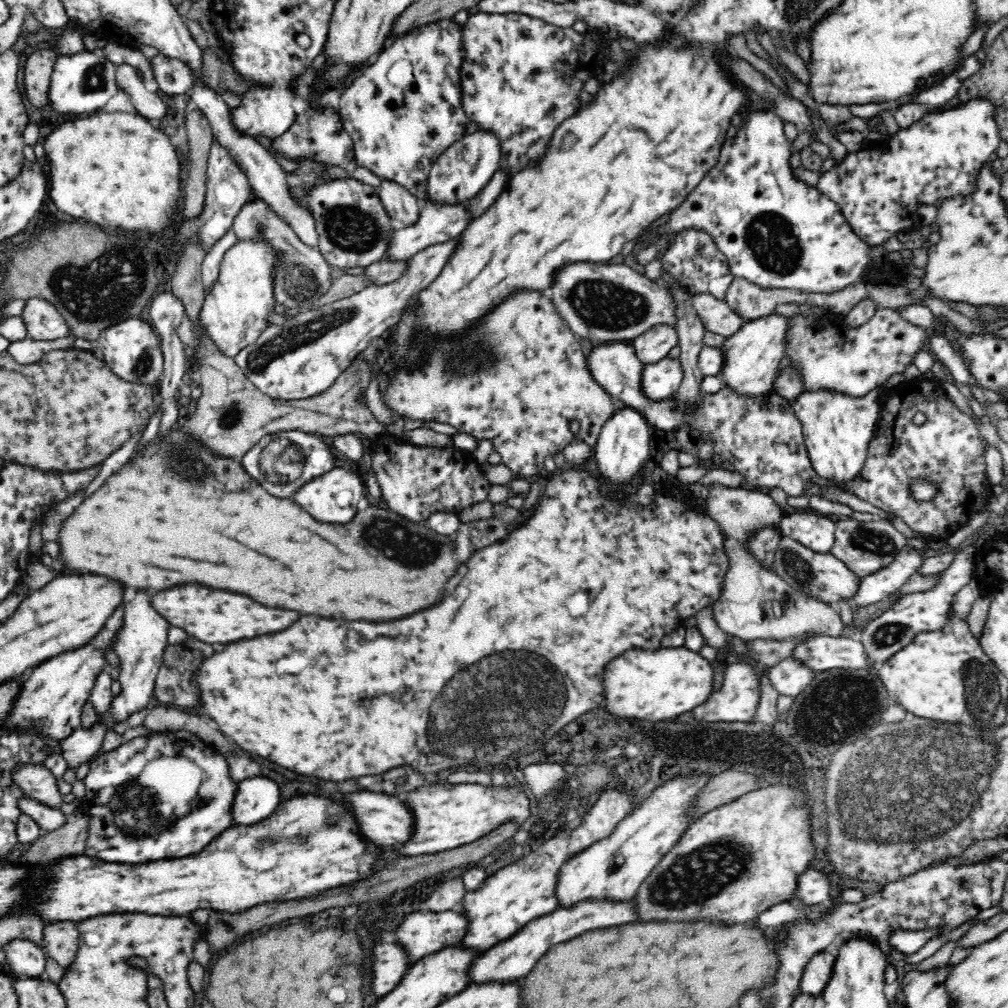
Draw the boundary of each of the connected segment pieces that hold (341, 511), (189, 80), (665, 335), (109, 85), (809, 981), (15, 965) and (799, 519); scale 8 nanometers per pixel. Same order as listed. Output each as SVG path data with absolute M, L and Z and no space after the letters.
M334 467L332 470L306 482L292 491L292 502L310 512L312 518L320 522L348 522L354 512L364 503L364 482L360 477L348 470L340 467Z
M162 53L149 58L149 68L158 83L159 93L170 97L184 94L193 86L193 76L187 64Z
M660 323L651 326L644 334L634 338L629 344L636 350L636 354L642 363L650 365L668 357L670 351L679 346L679 337L675 325Z
M80 51L74 54L62 55L56 59L51 74L49 108L56 112L92 112L104 108L108 100L112 100L121 90L115 81L117 65L101 51Z
M825 951L812 955L805 964L806 968L800 977L797 994L821 996L830 982L830 976L834 973L835 960L836 957Z
M26 938L10 939L4 946L6 953L5 968L14 976L27 974L28 977L38 977L45 972L47 954L40 945Z
M785 514L777 526L787 536L815 553L830 553L835 542L835 522L822 514Z

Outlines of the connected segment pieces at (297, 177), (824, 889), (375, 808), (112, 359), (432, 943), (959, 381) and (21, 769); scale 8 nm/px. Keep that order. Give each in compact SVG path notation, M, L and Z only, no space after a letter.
M296 157L292 162L296 164L296 169L287 173L289 195L298 207L310 212L308 194L312 188L329 182L322 176L330 172L331 166L324 161L316 161L316 157Z
M810 868L800 876L796 896L806 905L829 905L831 903L830 888L832 886L827 872Z
M364 790L360 791L360 794L352 794L352 796L346 796L346 798L354 806L354 810L358 814L358 820L360 820L362 834L368 840L374 841L382 848L404 846L406 842L412 840L414 830L416 830L415 815L410 809L410 805L406 804L404 800L400 800L398 796Z
M129 318L119 322L116 326L110 326L110 328L101 332L94 346L102 350L102 356L104 356L104 360L109 369L118 376L118 378L126 382L146 384L154 387L158 383L158 380L162 378L164 359L161 341L157 336L157 332L152 329L151 323L147 323L144 319Z
M448 909L445 911L428 911L422 913L420 911L412 911L405 915L405 920L396 928L396 941L408 951L408 955L411 956L413 963L417 963L420 958L424 958L429 954L438 952L447 946L461 943L462 938L466 936L468 932L468 915L466 911L456 911L454 909Z
M934 334L928 340L928 343L931 352L942 362L949 378L954 383L961 388L967 385L967 383L975 383L962 358L958 357L954 349L948 344L948 341Z
M20 764L14 768L14 783L20 785L25 796L45 804L50 808L58 808L64 804L64 788L56 776L45 765Z

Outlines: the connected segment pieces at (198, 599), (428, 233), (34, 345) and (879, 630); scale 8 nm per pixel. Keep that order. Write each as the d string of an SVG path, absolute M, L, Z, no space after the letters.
M186 584L180 588L177 585L171 588L172 590L154 592L152 605L170 621L172 626L184 626L184 630L190 636L208 644L218 644L218 642L224 644L224 642L234 642L242 638L256 638L262 634L272 634L276 630L286 630L292 622L300 618L296 610L266 608L248 596L226 592L226 590L212 590L208 586L198 586L198 584Z
M470 201L468 202L424 202L416 224L410 226L397 226L393 233L391 246L388 248L386 259L410 260L417 252L424 250L432 244L446 242L450 238L460 237L463 231L470 225L471 218Z
M73 336L58 338L54 341L38 341L25 339L14 342L7 349L19 365L29 365L38 362L45 354L54 350L68 350L75 348L75 338Z
M963 546L962 551L959 552L960 557L954 556L950 566L946 568L944 573L940 574L934 586L922 592L904 595L880 616L867 622L858 638L862 641L870 661L883 663L900 652L902 648L912 644L918 634L938 632L948 624L956 593L962 590L973 578L973 563L970 558L975 556L975 550L976 548L973 546Z

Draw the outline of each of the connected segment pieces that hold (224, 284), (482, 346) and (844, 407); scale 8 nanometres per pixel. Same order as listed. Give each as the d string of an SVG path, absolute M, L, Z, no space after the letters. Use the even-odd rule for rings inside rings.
M258 230L258 238L248 238L248 240L236 240L236 244L230 246L222 255L218 278L205 290L201 309L193 322L192 338L197 346L194 346L187 355L186 370L196 376L200 366L202 366L202 353L199 348L199 341L210 339L212 345L219 350L219 353L226 358L235 358L242 349L255 344L264 330L271 325L270 314L274 314L276 301L274 298L274 281L277 269L281 266L280 251L274 249L270 242L263 240L261 230Z
M514 289L510 291L510 294L504 297L502 302L496 303L490 312L484 312L482 318L477 318L472 328L465 328L458 332L456 336L441 338L441 336L437 336L434 331L430 331L426 325L416 327L414 338L412 338L412 341L414 341L412 347L421 352L421 357L413 363L406 361L403 367L395 367L392 374L390 374L390 376L388 375L386 386L384 386L382 390L379 390L380 400L382 404L390 410L392 418L396 416L400 424L405 418L414 421L420 420L422 424L424 424L424 421L434 420L451 424L455 426L460 433L474 435L474 438L478 439L478 442L482 439L490 439L492 443L494 443L494 450L498 451L498 454L502 457L502 464L512 469L514 476L532 479L544 473L544 458L548 456L548 454L554 456L558 450L563 450L563 446L566 446L568 442L572 441L572 438L580 437L586 441L586 444L594 447L597 443L602 425L610 418L614 409L620 405L616 400L610 397L606 390L592 377L592 373L588 368L588 358L586 357L586 353L583 352L579 340L578 336L574 335L574 332L572 332L566 322L562 320L553 301L544 294L544 291ZM570 422L578 422L579 431L577 436L570 431Z
M874 387L857 397L830 389L805 389L792 401L792 408L802 423L803 441L807 446L812 466L822 479L826 478L842 486L842 482L848 482L854 476L858 476L858 471L861 470L866 458L868 441L877 424L878 403L882 395L883 389L880 387Z

